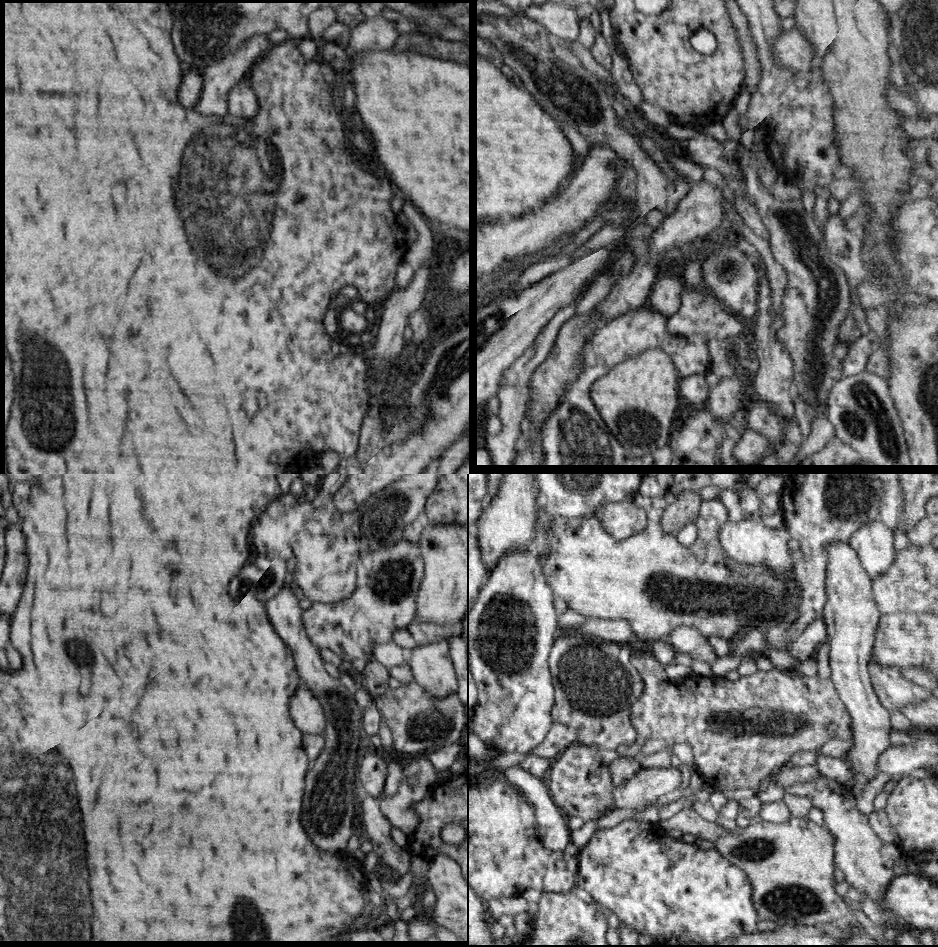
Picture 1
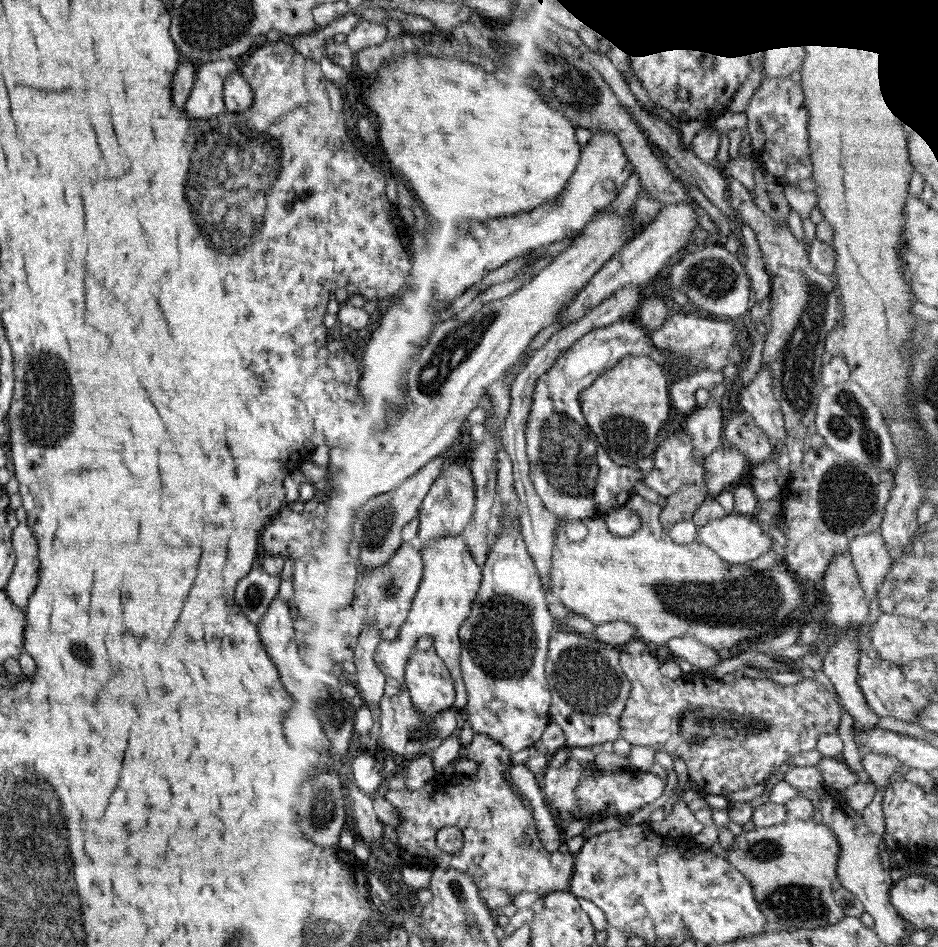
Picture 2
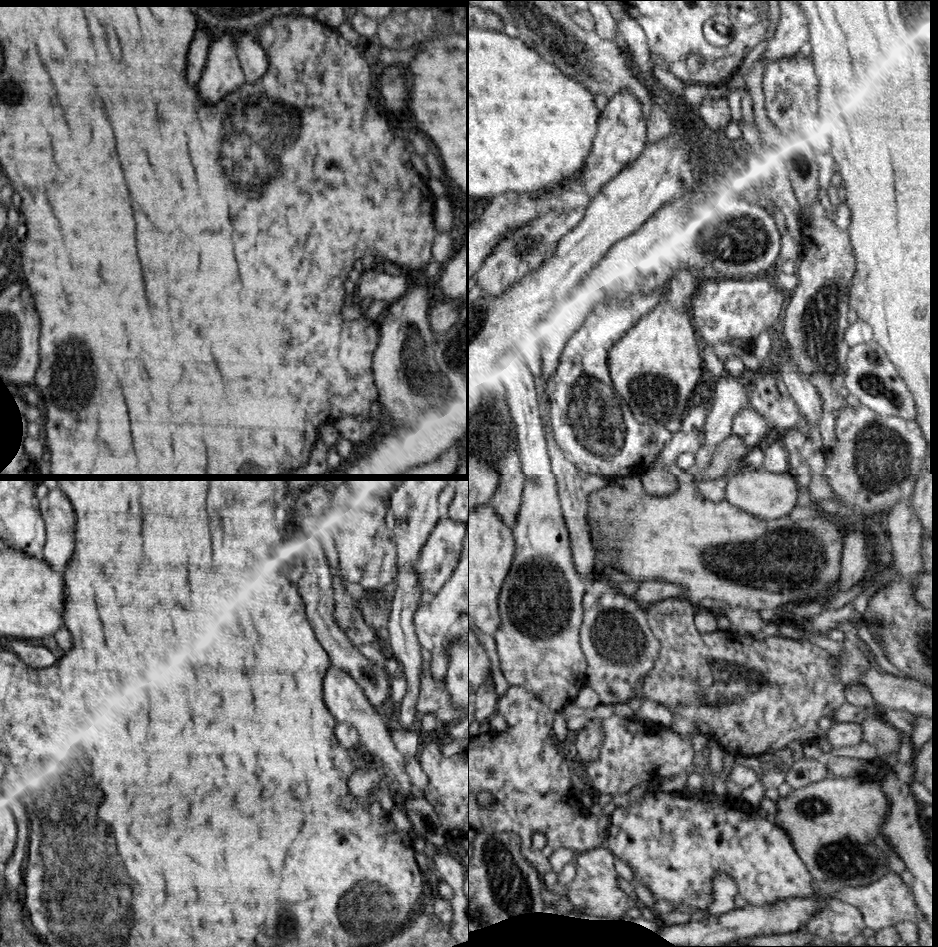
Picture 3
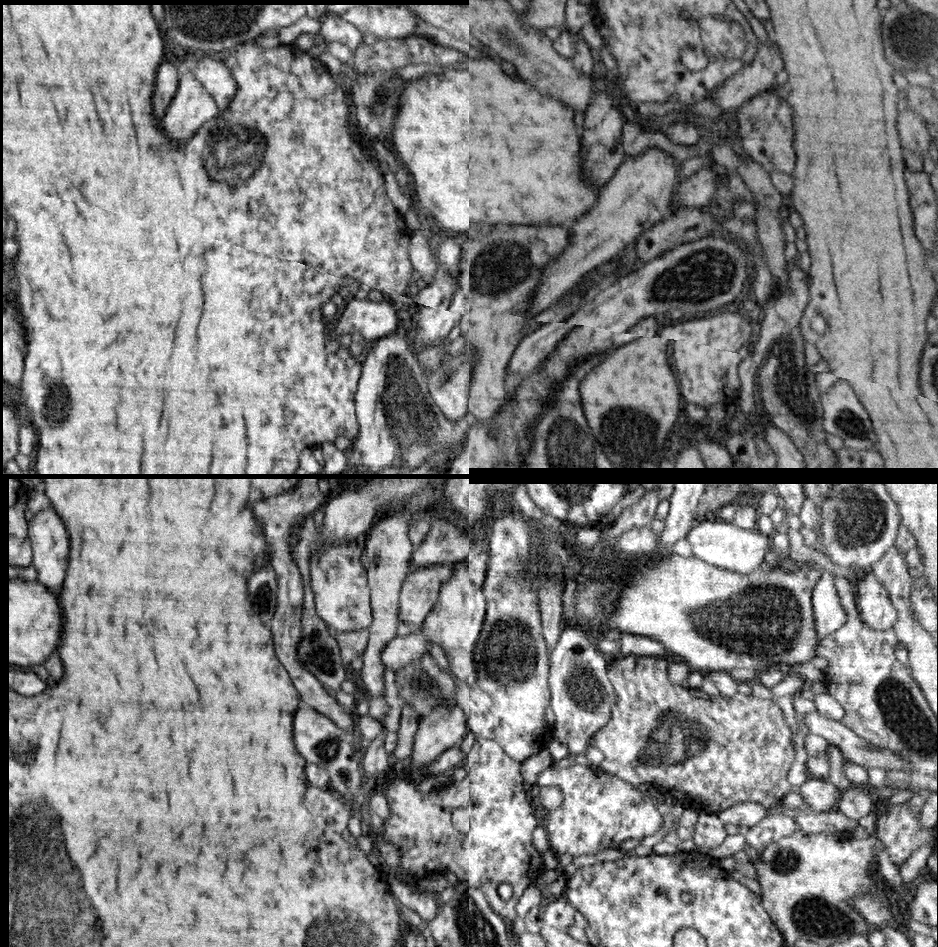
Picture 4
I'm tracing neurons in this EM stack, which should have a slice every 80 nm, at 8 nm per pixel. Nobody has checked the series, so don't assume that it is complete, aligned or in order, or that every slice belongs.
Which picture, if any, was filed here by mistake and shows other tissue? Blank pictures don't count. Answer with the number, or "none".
none

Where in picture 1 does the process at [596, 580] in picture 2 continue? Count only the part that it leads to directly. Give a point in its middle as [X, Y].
[655, 583]

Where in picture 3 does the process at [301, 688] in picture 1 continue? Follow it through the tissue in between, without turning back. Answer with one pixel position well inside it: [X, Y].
[346, 700]

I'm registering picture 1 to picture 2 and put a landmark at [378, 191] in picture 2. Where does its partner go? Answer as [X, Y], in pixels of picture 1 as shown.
[376, 194]

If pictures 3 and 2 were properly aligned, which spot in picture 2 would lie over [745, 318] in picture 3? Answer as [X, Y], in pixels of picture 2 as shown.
[717, 356]

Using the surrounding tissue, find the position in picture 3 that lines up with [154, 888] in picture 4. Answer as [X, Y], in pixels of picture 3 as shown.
[183, 850]

